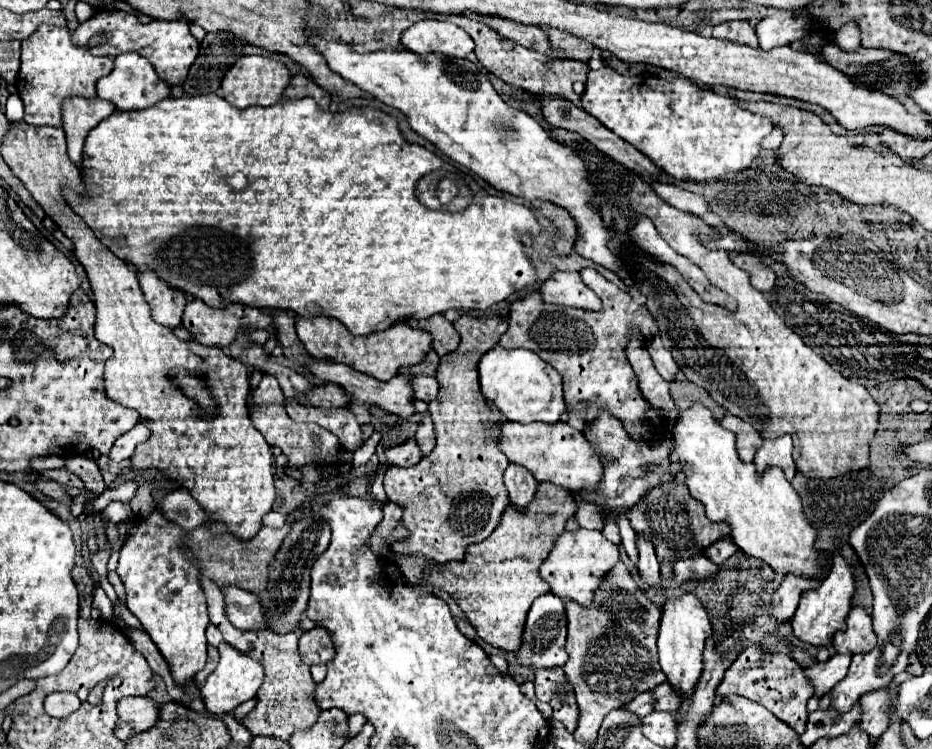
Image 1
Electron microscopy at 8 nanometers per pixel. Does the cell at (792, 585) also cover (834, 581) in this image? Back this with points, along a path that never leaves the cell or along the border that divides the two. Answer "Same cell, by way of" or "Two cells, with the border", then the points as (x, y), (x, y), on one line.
Two cells, with the border (790, 621), (797, 611), (797, 606), (803, 592), (818, 588), (824, 580), (823, 576)

